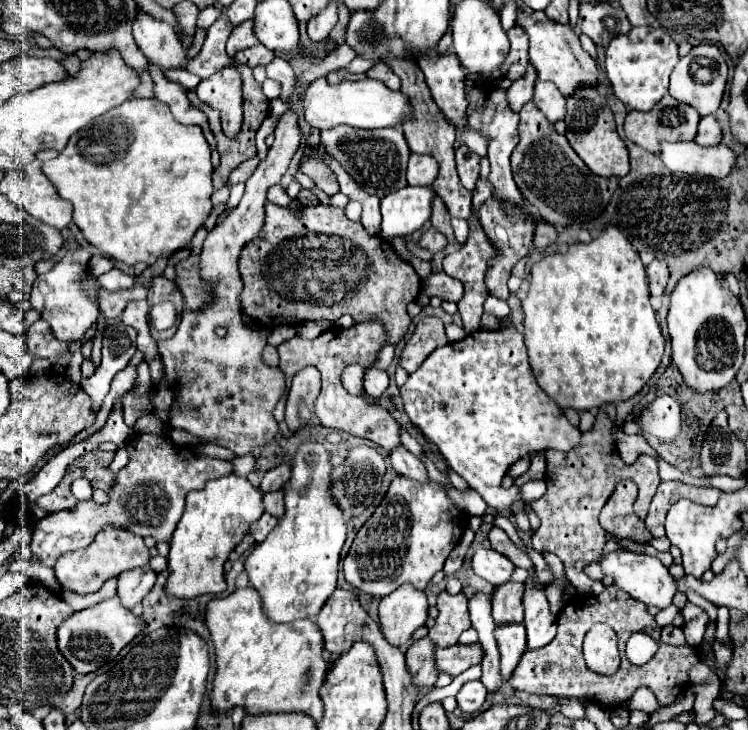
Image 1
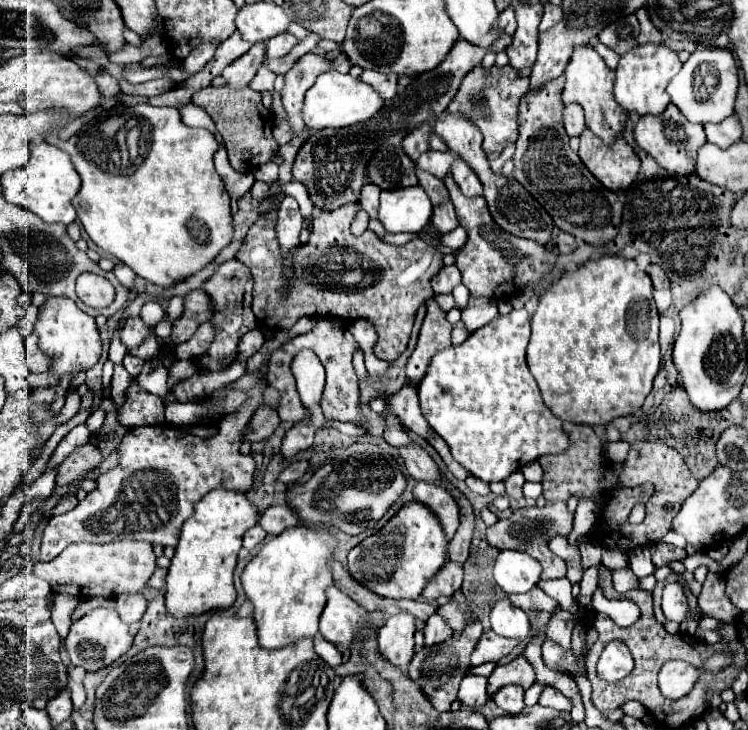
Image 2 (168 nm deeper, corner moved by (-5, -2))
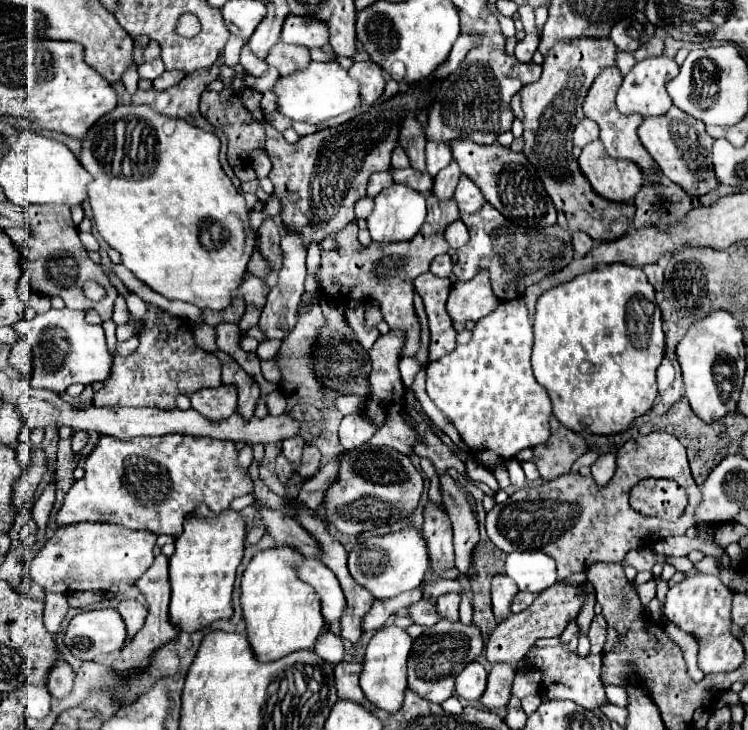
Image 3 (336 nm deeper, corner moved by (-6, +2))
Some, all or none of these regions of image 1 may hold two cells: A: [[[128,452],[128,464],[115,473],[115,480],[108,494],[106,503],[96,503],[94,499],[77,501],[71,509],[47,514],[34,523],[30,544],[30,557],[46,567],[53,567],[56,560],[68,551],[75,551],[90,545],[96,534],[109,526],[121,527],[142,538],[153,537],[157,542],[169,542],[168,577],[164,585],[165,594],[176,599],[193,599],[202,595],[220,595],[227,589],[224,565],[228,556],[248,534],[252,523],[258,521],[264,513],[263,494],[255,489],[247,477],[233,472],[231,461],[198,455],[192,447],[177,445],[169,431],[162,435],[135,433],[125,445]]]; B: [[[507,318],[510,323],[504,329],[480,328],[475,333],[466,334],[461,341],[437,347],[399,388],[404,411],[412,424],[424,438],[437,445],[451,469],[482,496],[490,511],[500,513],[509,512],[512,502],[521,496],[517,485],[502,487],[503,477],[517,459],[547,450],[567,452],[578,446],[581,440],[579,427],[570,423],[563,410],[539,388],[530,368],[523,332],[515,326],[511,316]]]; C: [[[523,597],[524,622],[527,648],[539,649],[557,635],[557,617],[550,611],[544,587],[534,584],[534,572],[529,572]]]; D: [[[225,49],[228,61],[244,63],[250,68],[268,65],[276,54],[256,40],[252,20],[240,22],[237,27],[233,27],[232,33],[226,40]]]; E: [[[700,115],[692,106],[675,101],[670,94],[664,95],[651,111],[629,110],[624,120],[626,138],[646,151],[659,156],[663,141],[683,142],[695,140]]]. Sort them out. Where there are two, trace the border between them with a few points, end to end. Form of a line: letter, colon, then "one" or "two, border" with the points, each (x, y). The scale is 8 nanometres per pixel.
A: two, border (232, 472), (208, 480), (201, 488), (192, 489), (185, 496), (183, 512), (169, 541)
B: one
C: one
D: two, border (258, 43), (240, 49), (234, 55), (234, 60)
E: one

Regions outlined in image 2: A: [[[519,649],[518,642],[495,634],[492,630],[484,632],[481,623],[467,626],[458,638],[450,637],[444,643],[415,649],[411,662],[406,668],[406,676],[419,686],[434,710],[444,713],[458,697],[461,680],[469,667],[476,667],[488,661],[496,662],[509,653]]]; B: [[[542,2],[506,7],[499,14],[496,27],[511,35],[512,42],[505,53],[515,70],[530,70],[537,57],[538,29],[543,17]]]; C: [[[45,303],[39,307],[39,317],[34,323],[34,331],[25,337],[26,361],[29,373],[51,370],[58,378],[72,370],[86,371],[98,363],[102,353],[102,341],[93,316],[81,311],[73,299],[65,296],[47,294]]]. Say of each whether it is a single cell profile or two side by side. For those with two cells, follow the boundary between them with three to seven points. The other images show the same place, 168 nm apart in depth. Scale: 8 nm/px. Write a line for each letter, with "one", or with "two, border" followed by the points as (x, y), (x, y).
A: two, border (483, 631), (470, 652), (468, 660), (470, 666)
B: two, border (513, 7), (515, 29), (512, 35)
C: two, border (34, 330), (38, 338), (38, 346), (51, 359), (50, 369)

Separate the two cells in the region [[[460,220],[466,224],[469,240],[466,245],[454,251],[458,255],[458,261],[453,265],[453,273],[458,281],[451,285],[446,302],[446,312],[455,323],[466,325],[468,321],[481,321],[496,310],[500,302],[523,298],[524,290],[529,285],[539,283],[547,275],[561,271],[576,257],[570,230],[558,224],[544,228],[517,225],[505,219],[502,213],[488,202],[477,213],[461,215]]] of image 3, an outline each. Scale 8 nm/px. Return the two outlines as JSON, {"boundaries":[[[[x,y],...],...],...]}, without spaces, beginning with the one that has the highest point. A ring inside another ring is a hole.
{"boundaries":[[[[488,202],[477,213],[461,215],[460,220],[466,224],[469,232],[469,240],[466,245],[454,251],[458,255],[458,261],[453,265],[453,273],[458,280],[468,281],[474,278],[478,268],[486,268],[490,274],[492,289],[501,302],[523,298],[524,290],[529,285],[539,283],[547,275],[561,271],[561,269],[564,269],[576,257],[570,230],[560,227],[558,224],[544,228],[517,225],[505,219],[502,213],[499,213]]],[[[478,268],[474,278],[451,285],[446,312],[455,323],[477,323],[496,310],[500,302],[492,289],[489,272]]]]}

